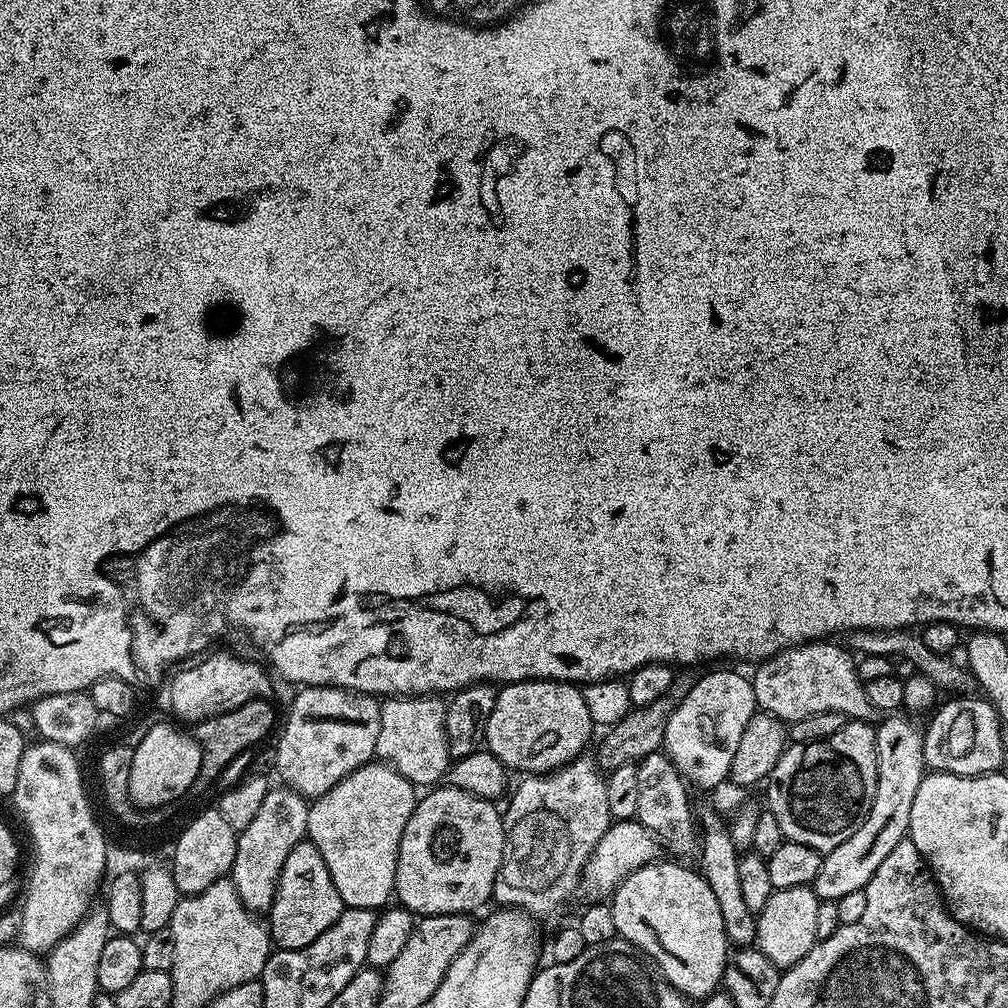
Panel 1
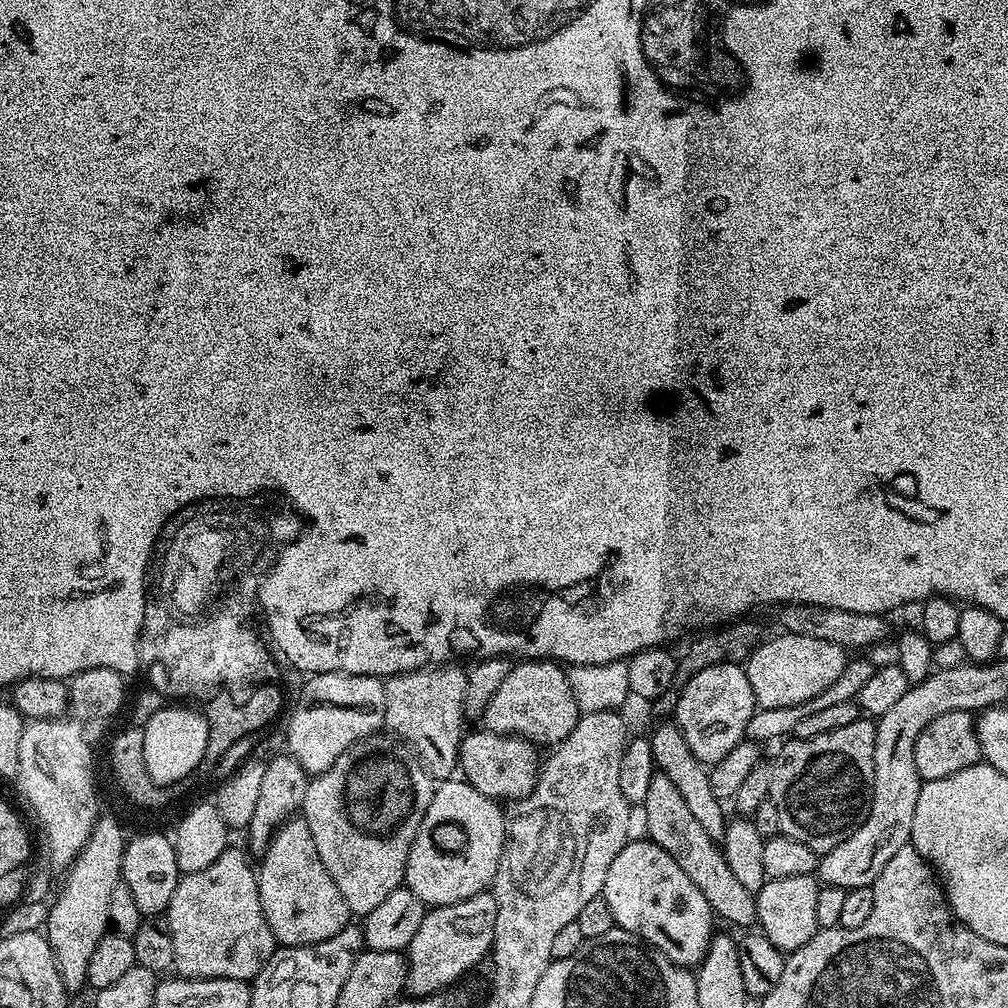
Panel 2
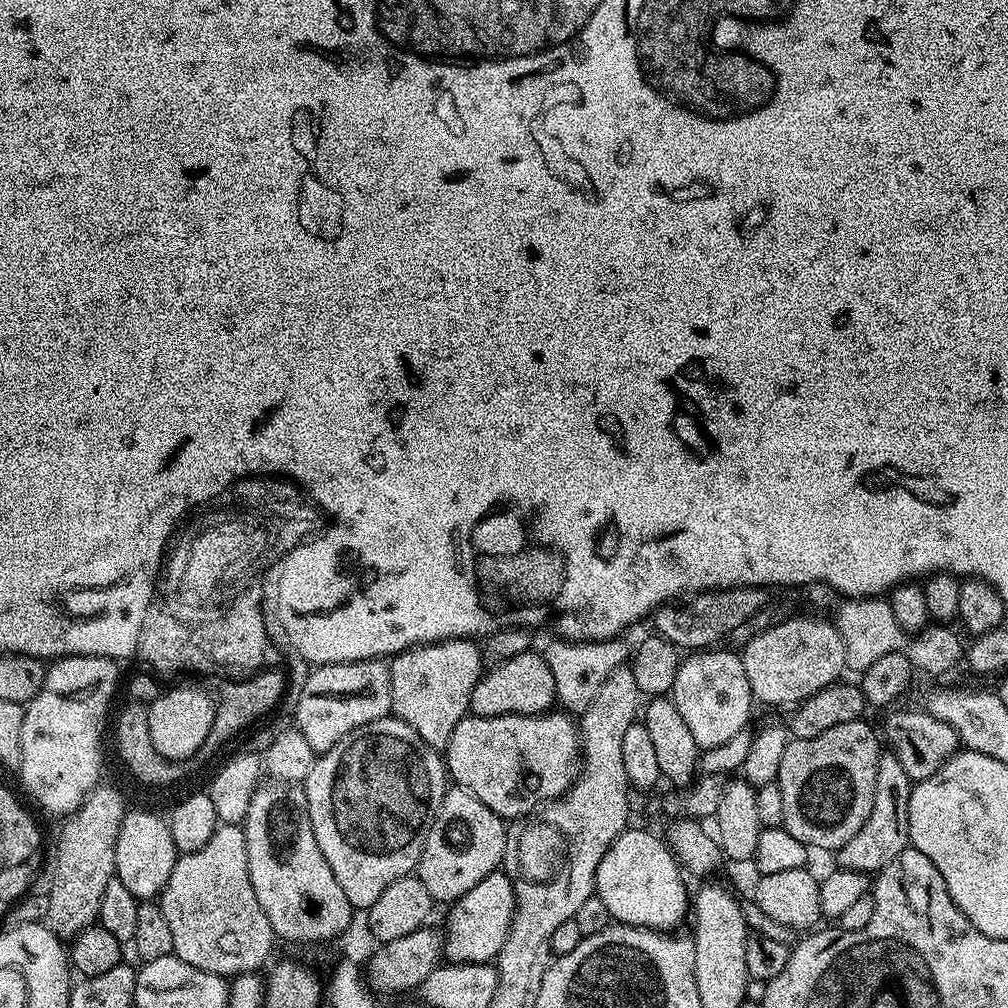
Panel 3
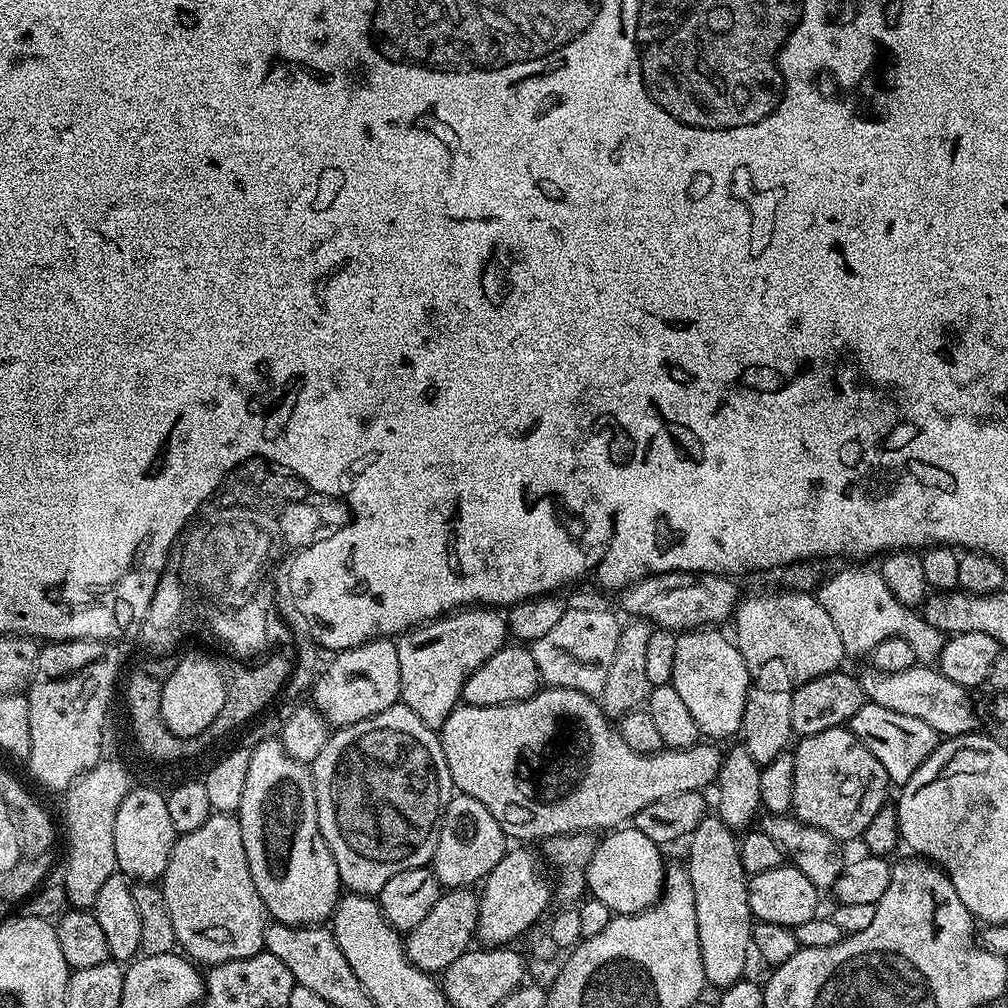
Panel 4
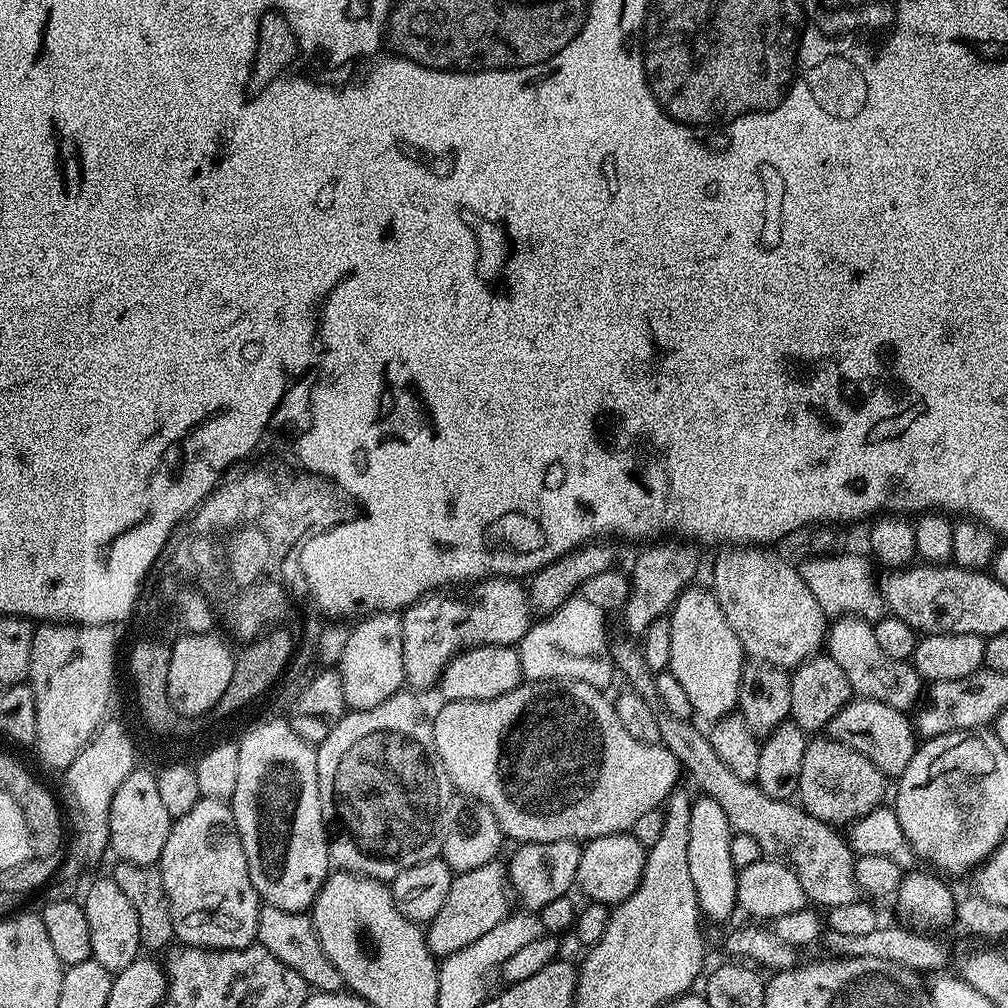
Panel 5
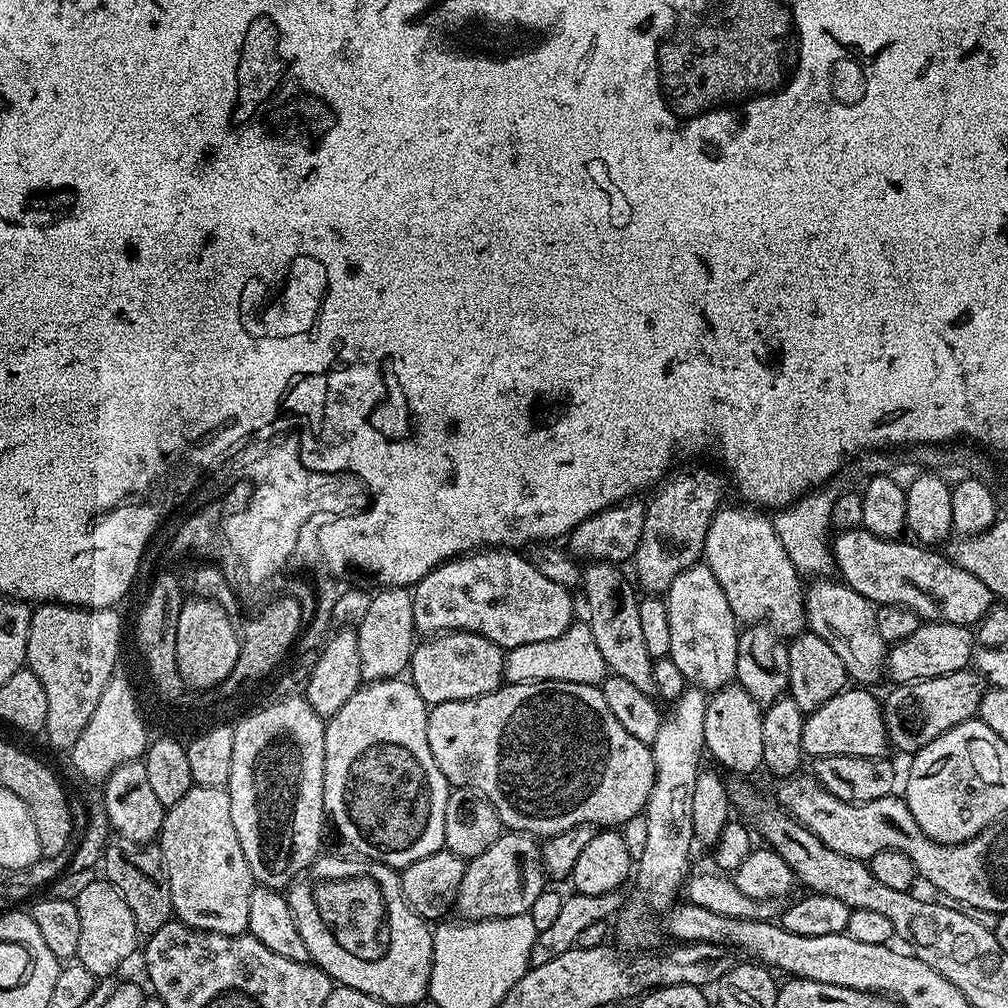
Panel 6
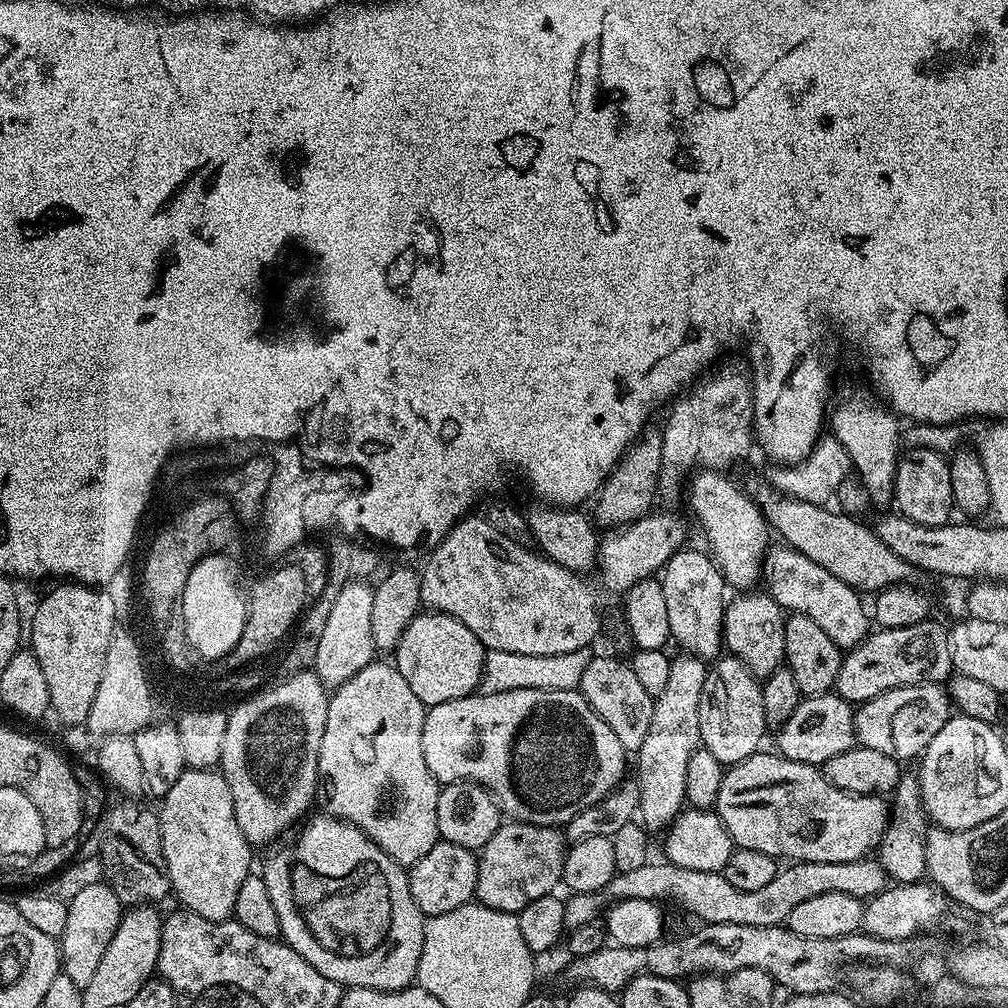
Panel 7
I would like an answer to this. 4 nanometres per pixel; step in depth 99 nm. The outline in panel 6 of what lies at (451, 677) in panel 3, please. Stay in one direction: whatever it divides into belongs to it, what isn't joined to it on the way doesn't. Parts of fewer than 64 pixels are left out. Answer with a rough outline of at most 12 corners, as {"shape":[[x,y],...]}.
{"shape":[[527,555],[447,560],[411,593],[417,633],[505,650],[558,638],[573,593]]}

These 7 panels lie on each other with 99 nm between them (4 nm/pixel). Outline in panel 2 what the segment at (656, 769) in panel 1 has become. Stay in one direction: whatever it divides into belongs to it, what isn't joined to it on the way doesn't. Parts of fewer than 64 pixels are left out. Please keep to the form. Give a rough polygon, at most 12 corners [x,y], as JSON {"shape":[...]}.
{"shape":[[650,780],[647,837],[702,891],[713,913],[756,924],[755,895],[687,809],[674,782]]}

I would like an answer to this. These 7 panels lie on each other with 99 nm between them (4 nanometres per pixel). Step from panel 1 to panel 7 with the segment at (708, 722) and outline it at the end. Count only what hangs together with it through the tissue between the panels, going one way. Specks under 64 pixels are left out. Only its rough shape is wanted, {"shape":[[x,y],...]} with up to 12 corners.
{"shape":[[707,551],[662,569],[672,640],[724,648],[724,576]]}

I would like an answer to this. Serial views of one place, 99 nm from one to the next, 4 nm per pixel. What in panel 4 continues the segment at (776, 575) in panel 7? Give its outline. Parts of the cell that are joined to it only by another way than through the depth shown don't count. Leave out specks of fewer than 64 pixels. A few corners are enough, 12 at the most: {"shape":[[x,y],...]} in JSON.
{"shape":[[935,667],[867,670],[865,697],[941,737],[977,731],[969,689]]}

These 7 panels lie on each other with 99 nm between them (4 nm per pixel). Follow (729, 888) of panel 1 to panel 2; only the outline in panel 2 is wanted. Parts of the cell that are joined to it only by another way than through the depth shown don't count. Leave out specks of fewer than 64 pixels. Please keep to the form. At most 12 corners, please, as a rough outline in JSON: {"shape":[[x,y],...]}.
{"shape":[[675,722],[650,733],[659,773],[674,782],[687,809],[715,842],[725,805],[709,769]]}

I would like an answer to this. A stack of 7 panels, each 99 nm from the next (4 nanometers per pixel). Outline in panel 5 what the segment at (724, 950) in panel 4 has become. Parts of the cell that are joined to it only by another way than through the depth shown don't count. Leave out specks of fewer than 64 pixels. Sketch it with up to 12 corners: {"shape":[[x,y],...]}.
{"shape":[[700,794],[690,810],[690,878],[700,911],[737,911],[730,818]]}

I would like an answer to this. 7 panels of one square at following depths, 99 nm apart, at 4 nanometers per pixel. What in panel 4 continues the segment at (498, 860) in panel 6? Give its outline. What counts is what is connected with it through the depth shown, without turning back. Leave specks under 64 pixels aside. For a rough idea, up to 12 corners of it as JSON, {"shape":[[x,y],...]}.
{"shape":[[471,887],[445,891],[403,937],[409,963],[443,973],[473,947]]}

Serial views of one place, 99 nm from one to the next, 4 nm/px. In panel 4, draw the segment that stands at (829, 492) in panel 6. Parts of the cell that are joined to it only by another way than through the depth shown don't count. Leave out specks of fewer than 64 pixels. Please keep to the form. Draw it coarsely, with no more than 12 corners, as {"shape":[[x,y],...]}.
{"shape":[[846,568],[816,597],[845,655],[900,636],[917,663],[947,635],[898,602],[877,569]]}

